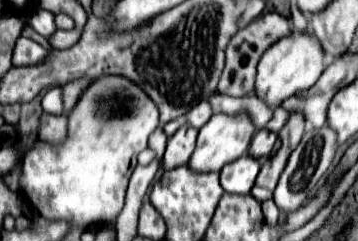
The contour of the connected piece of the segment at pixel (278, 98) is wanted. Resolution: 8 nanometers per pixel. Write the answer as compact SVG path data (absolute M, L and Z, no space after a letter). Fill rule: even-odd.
M293 29L293 33L289 37L279 39L275 45L271 45L263 53L263 57L257 65L255 97L261 97L269 109L273 109L273 111L279 109L285 99L295 97L297 93L307 91L311 85L315 85L315 81L319 79L319 75L325 69L323 61L325 61L325 55L323 55L317 39L309 33L299 33Z

